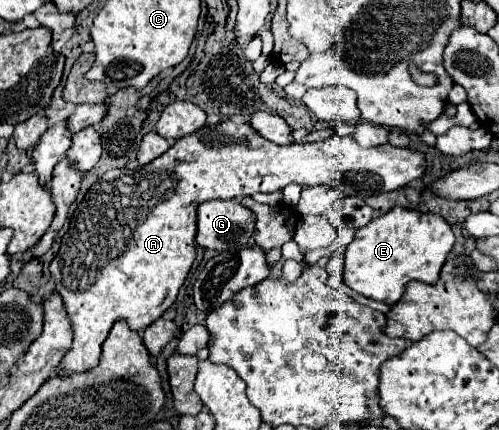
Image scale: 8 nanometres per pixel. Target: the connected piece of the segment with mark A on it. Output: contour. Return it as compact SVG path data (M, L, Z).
M225 118L225 120L219 120L213 128L211 126L203 126L199 128L197 132L185 136L185 138L179 138L163 156L155 158L151 164L147 166L139 166L137 170L111 170L107 174L103 174L87 192L87 196L83 198L83 202L77 206L73 218L71 218L71 224L69 224L69 230L65 232L63 240L61 240L61 250L57 252L57 256L53 258L51 262L51 274L55 278L55 290L63 296L63 302L65 302L65 308L67 308L67 314L71 316L71 322L73 322L73 346L71 350L65 354L61 366L59 366L59 374L67 374L67 372L85 372L89 368L93 368L95 364L99 364L99 352L101 352L101 344L105 342L111 326L115 324L115 320L119 318L127 318L129 322L129 328L135 328L137 332L143 332L151 322L155 322L177 298L177 292L179 288L183 286L193 262L195 262L195 256L197 256L197 248L195 248L195 234L197 234L197 208L199 204L207 202L207 200L221 199L232 200L234 198L245 198L245 196L251 196L255 192L279 192L283 190L285 186L289 184L299 184L301 188L311 188L311 186L331 186L331 188L337 188L341 192L345 192L347 196L361 196L361 198L369 198L373 194L381 194L381 192L391 192L395 188L403 188L405 184L409 184L411 180L417 180L421 178L425 172L425 156L421 152L415 152L415 150L409 150L409 148L397 148L397 146L391 146L391 144L385 144L385 146L377 146L377 148L361 148L351 136L331 136L327 140L321 140L313 143L291 143L289 145L279 146L279 144L271 144L269 140L265 140L255 128L251 128L249 122L235 122L233 118Z

